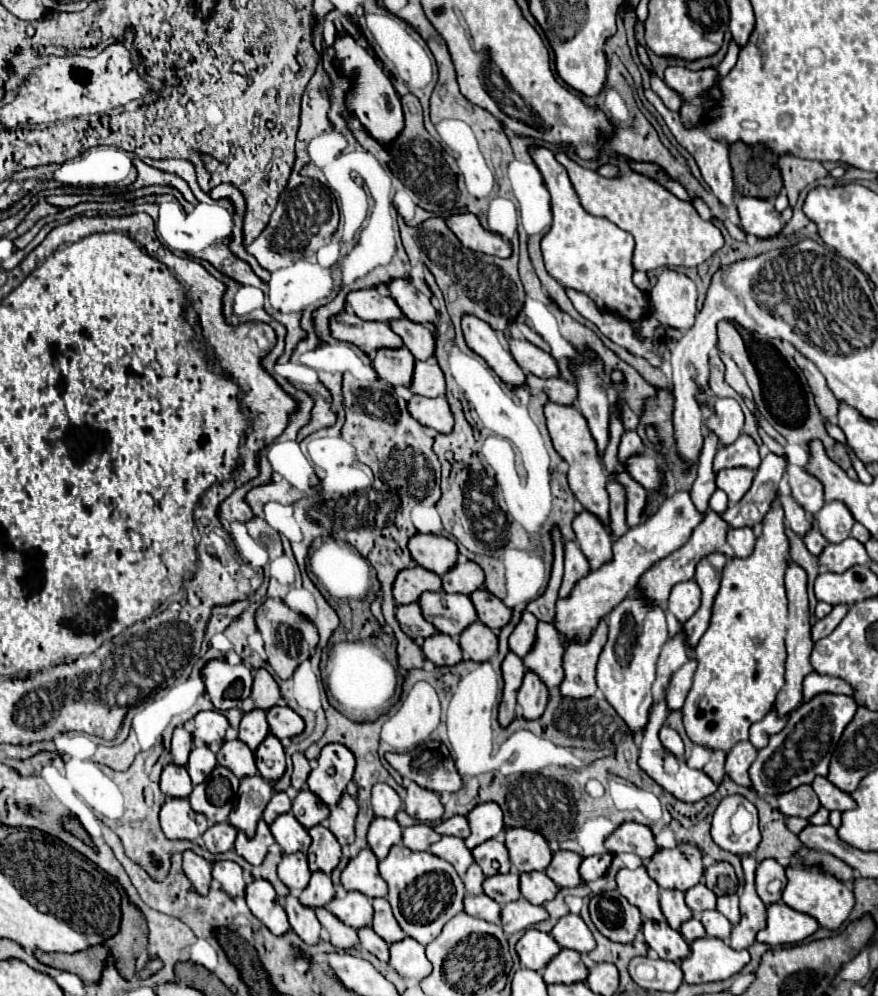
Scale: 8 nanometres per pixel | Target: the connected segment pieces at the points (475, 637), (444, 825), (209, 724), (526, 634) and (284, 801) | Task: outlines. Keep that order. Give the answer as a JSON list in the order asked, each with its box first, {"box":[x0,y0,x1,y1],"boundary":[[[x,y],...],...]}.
[{"box":[458,620,498,662],"boundary":[[[480,620],[470,624],[470,628],[466,628],[462,632],[458,642],[460,642],[460,648],[464,650],[464,654],[474,662],[486,662],[498,650],[496,634],[490,628],[486,628]]]},{"box":[434,816,470,838],"boundary":[[[452,816],[448,820],[442,820],[440,824],[434,826],[434,830],[438,834],[446,834],[446,836],[456,836],[456,838],[466,838],[470,834],[468,828],[468,820],[464,816]]]},{"box":[194,710,228,746],"boundary":[[[208,710],[208,712],[198,712],[194,716],[194,738],[210,744],[210,746],[216,746],[224,740],[224,734],[226,734],[226,728],[228,728],[228,720],[222,712],[218,710]]]},{"box":[508,610,538,658],"boundary":[[[528,610],[522,612],[520,622],[514,626],[514,630],[512,630],[510,638],[508,638],[510,650],[512,650],[516,656],[524,658],[526,652],[532,648],[532,642],[534,642],[534,636],[536,636],[536,622],[538,622],[538,620],[536,620],[534,614],[530,614]]]},{"box":[262,792,290,824],"boundary":[[[274,792],[274,796],[270,798],[270,802],[266,806],[266,812],[262,814],[262,818],[264,818],[266,824],[272,824],[276,816],[280,816],[280,814],[284,814],[288,810],[290,810],[290,798],[288,798],[288,794],[286,792]]]}]

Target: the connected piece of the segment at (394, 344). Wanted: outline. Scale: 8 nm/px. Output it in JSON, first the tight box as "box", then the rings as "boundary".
{"box":[330,310,402,356],"boundary":[[[342,310],[334,320],[330,320],[330,334],[336,340],[350,342],[368,356],[376,352],[378,348],[400,348],[402,338],[390,330],[388,324],[382,322],[368,322],[368,320],[358,320],[354,312]]]}

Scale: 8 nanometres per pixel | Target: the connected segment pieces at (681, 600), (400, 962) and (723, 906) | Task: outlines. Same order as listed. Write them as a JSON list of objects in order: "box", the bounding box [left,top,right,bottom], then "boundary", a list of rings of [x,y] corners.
[{"box":[668,580,700,622],"boundary":[[[694,580],[680,582],[672,588],[668,598],[668,612],[672,612],[678,622],[686,622],[700,606],[700,588]]]},{"box":[390,936,432,980],"boundary":[[[406,936],[390,946],[390,966],[404,978],[422,980],[432,972],[432,964],[424,954],[424,946]]]},{"box":[716,894,740,924],"boundary":[[[724,894],[718,898],[716,910],[722,912],[732,924],[738,924],[740,920],[740,910],[738,910],[738,896],[736,894]]]}]

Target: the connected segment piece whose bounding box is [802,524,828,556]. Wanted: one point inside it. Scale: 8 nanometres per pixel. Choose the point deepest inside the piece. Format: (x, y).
(814, 541)

